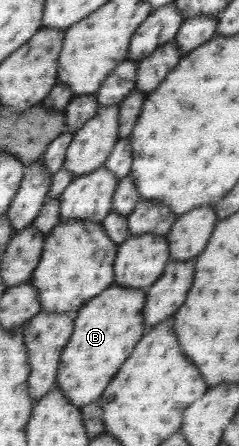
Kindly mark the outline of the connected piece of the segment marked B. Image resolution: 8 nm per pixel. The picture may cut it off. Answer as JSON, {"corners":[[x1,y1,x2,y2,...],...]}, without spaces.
{"corners":[[112,284,74,314,74,330,61,353,57,372,57,388,62,390,64,398,72,406,81,409,97,402,145,335,147,327,142,312,145,294,140,290,122,289]]}

